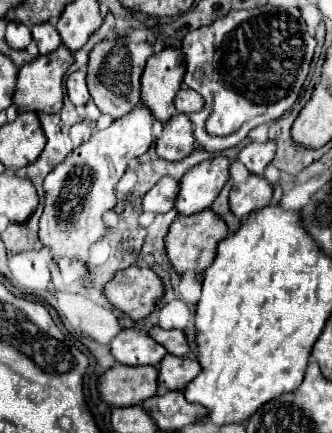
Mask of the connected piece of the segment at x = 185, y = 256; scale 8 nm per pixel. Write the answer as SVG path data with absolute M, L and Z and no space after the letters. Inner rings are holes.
M210 209L202 211L202 213L196 213L196 215L190 215L190 217L178 217L166 237L164 237L164 243L166 243L166 253L168 253L168 259L170 259L170 265L172 269L178 273L178 275L184 275L188 271L194 271L194 273L202 273L206 271L212 261L216 259L216 247L218 243L228 237L228 227L226 223L216 215L212 213Z

